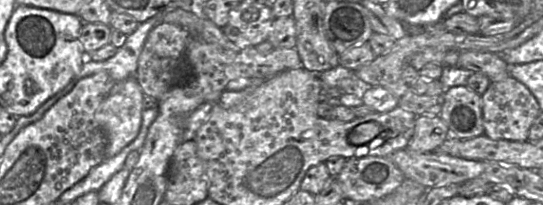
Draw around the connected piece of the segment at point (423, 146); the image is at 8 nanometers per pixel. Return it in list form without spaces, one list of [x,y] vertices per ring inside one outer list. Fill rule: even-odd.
[[[419,115],[406,148],[418,153],[434,152],[449,136],[448,126],[440,115]]]

